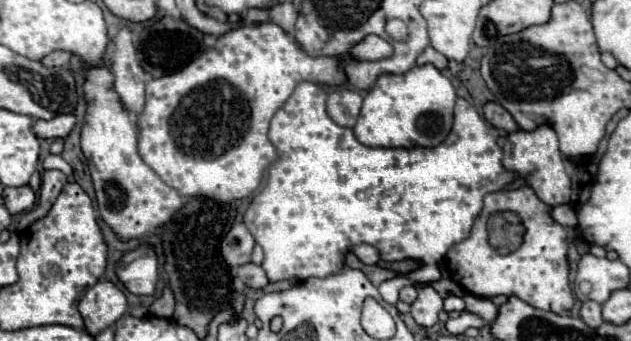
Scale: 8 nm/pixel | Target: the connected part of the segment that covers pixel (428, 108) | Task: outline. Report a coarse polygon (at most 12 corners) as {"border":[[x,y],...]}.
{"border":[[434,65],[382,73],[354,135],[436,147],[456,91]]}

